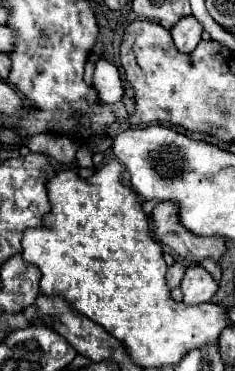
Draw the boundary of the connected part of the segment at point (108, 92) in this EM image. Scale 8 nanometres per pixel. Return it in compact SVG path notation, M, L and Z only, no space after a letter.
M103 57L97 61L95 75L93 75L93 87L99 93L99 99L107 105L113 105L121 101L123 97L123 83L119 69L113 63L107 63Z

